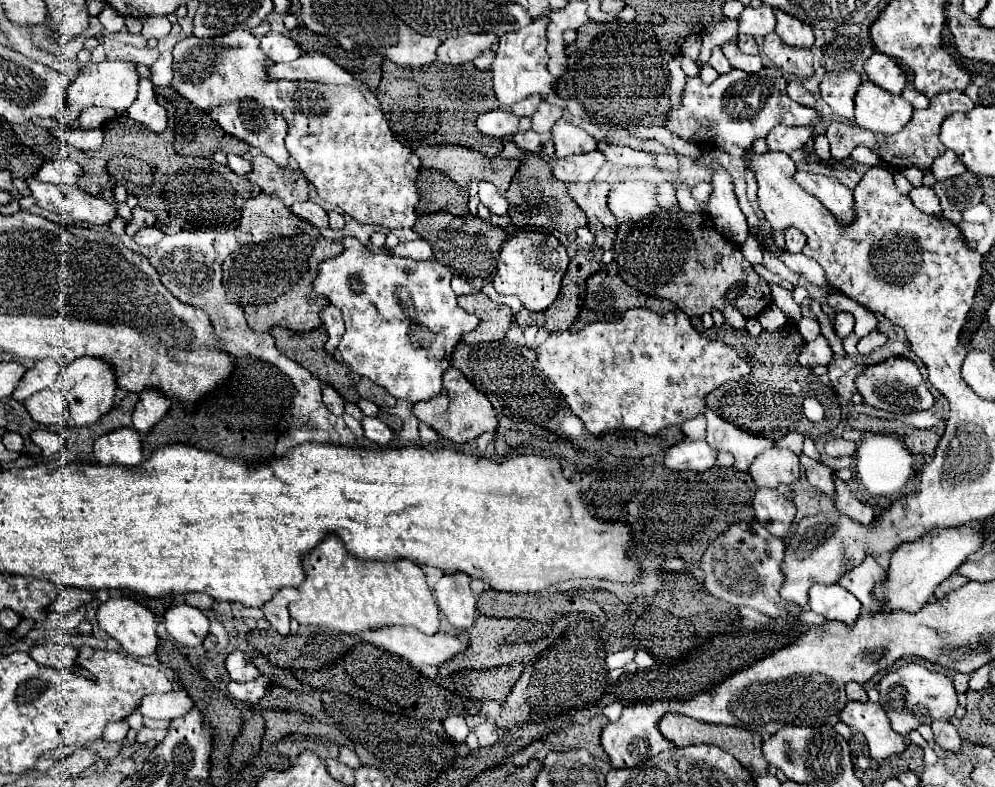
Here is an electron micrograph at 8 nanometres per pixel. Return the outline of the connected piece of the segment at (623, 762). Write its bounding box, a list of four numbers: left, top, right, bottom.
[602,700,674,768]

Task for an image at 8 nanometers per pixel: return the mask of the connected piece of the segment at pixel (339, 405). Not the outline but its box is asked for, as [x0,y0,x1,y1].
[322,386,344,416]

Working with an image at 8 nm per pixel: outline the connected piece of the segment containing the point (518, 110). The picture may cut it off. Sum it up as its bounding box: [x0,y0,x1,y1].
[510,94,540,116]

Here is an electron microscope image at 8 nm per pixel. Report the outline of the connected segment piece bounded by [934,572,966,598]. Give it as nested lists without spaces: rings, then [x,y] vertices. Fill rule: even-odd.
[[[954,572],[944,584],[940,584],[938,588],[936,588],[936,592],[934,592],[934,598],[940,598],[940,596],[946,596],[948,592],[952,592],[952,590],[956,590],[958,586],[964,586],[966,584],[966,578],[962,578],[962,574],[958,574],[958,572]]]

